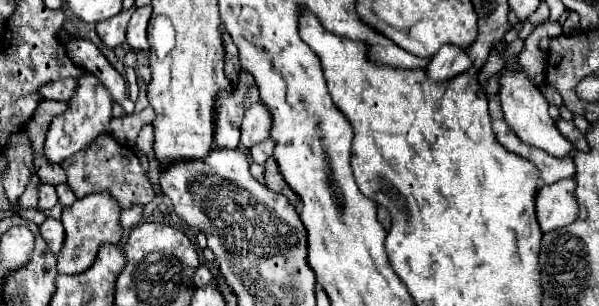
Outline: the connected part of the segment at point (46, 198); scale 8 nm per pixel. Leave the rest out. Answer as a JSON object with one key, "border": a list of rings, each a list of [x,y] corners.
{"border":[[[39,182],[39,186],[37,186],[37,198],[39,198],[39,204],[37,204],[39,210],[49,210],[49,208],[53,208],[53,206],[57,204],[55,186],[49,186],[49,184]]]}

